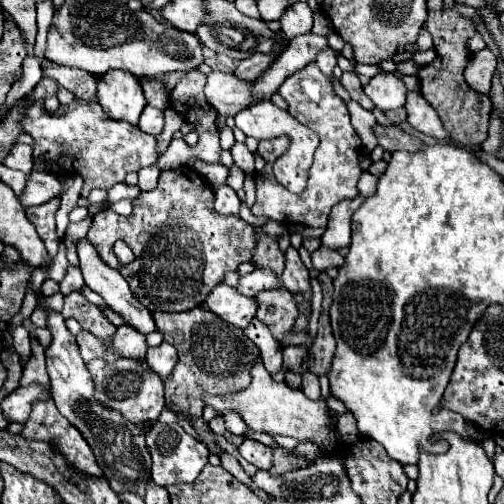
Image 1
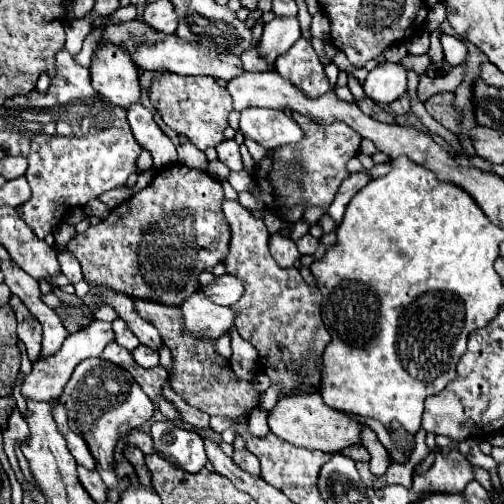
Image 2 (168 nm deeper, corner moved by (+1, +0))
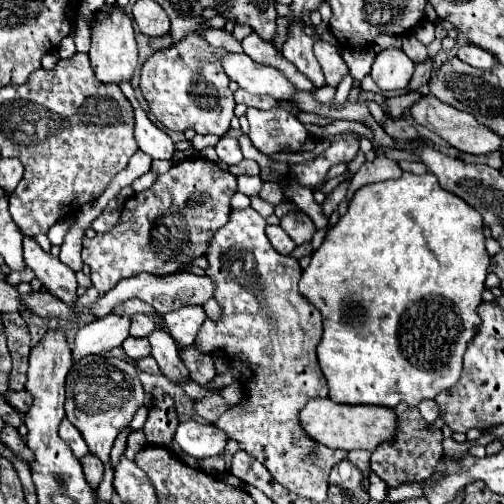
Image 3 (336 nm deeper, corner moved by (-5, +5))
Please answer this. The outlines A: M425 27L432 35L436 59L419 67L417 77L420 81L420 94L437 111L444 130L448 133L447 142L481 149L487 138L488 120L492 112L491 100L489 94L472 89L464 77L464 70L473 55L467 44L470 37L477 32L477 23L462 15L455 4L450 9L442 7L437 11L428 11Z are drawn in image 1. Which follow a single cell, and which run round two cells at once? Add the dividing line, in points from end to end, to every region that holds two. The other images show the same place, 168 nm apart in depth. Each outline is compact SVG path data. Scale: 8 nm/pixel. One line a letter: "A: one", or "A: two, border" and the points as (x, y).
A: one

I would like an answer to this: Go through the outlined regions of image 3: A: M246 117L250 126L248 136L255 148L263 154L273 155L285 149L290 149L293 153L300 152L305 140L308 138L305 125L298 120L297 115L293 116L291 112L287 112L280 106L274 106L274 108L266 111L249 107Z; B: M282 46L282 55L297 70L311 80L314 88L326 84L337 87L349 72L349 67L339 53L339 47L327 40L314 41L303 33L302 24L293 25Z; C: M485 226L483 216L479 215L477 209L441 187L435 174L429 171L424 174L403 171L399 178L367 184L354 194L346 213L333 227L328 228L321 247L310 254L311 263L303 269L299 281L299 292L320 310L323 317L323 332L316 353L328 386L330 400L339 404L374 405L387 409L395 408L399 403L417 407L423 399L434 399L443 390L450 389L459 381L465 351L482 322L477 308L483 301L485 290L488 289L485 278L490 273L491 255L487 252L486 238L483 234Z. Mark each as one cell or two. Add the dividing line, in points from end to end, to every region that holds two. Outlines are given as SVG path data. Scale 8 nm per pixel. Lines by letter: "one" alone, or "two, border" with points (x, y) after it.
A: one
B: two, border (314, 41), (314, 56), (323, 72), (326, 83)
C: one

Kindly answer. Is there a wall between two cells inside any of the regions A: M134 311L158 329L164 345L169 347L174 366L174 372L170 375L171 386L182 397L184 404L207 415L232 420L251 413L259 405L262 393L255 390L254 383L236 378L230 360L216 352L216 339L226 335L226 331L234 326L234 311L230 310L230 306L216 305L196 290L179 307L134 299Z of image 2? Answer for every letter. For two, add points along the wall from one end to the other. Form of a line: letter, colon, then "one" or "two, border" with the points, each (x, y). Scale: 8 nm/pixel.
A: two, border (178, 307), (177, 309), (181, 316), (181, 328), (186, 333), (195, 339), (215, 340)

